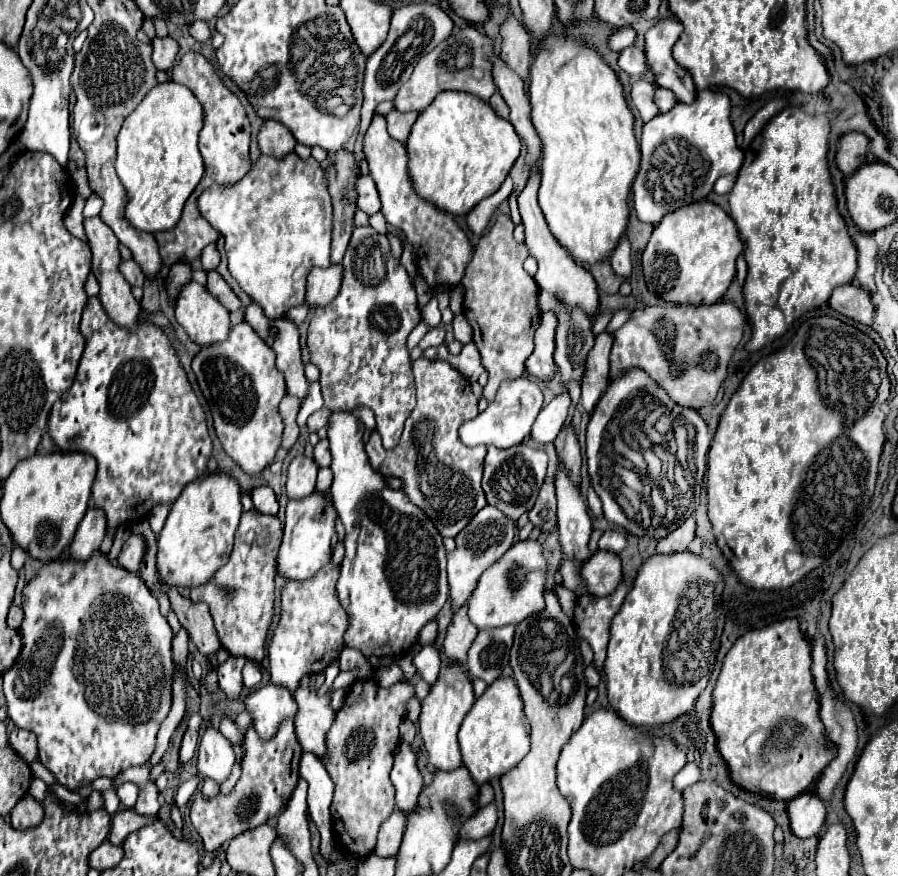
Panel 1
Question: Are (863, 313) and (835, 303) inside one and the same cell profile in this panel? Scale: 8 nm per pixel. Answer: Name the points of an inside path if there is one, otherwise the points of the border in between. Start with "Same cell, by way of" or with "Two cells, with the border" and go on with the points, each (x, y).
Same cell, by way of (849, 310)

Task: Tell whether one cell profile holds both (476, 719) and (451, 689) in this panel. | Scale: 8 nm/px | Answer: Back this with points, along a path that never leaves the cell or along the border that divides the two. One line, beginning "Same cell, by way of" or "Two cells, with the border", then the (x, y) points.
Two cells, with the border (463, 766), (458, 733), (464, 722), (464, 717), (474, 706), (476, 699)

